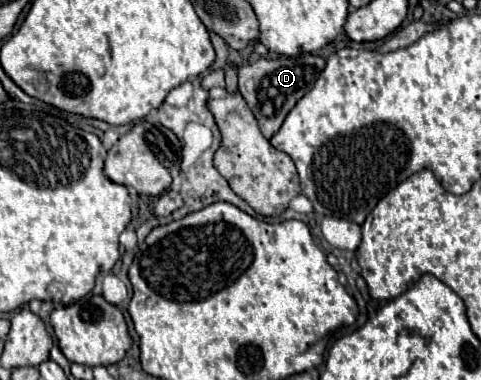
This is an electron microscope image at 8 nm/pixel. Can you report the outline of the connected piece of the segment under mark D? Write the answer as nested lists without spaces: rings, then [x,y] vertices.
[[[297,55],[297,57],[275,57],[267,59],[261,57],[255,63],[249,63],[239,69],[239,91],[249,103],[253,115],[259,121],[261,133],[271,139],[277,129],[281,127],[287,113],[293,109],[293,105],[309,91],[313,89],[313,81],[321,75],[321,69],[325,69],[325,59],[319,55]]]

